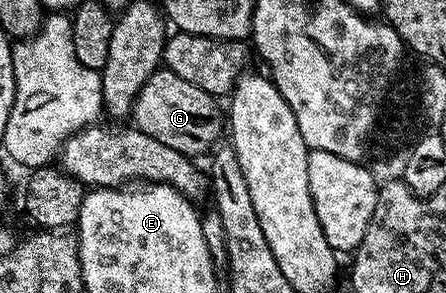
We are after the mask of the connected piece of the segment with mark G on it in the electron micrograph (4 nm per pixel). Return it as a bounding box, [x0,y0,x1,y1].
[132,67,224,158]

